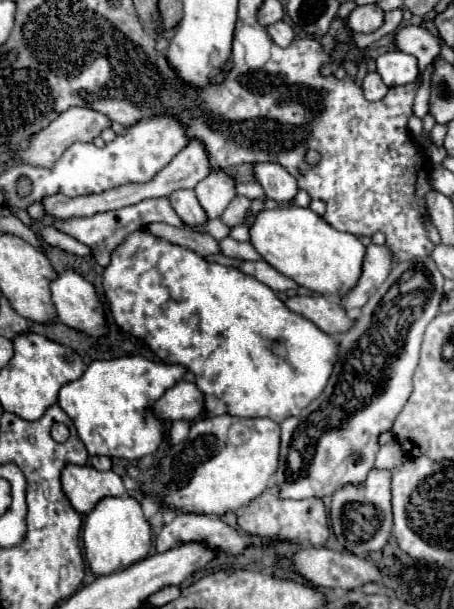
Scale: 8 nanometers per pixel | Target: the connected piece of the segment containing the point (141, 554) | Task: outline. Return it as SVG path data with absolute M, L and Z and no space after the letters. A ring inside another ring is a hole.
M103 497L85 519L83 545L95 575L117 573L145 559L151 549L151 525L147 523L139 501L135 497Z

